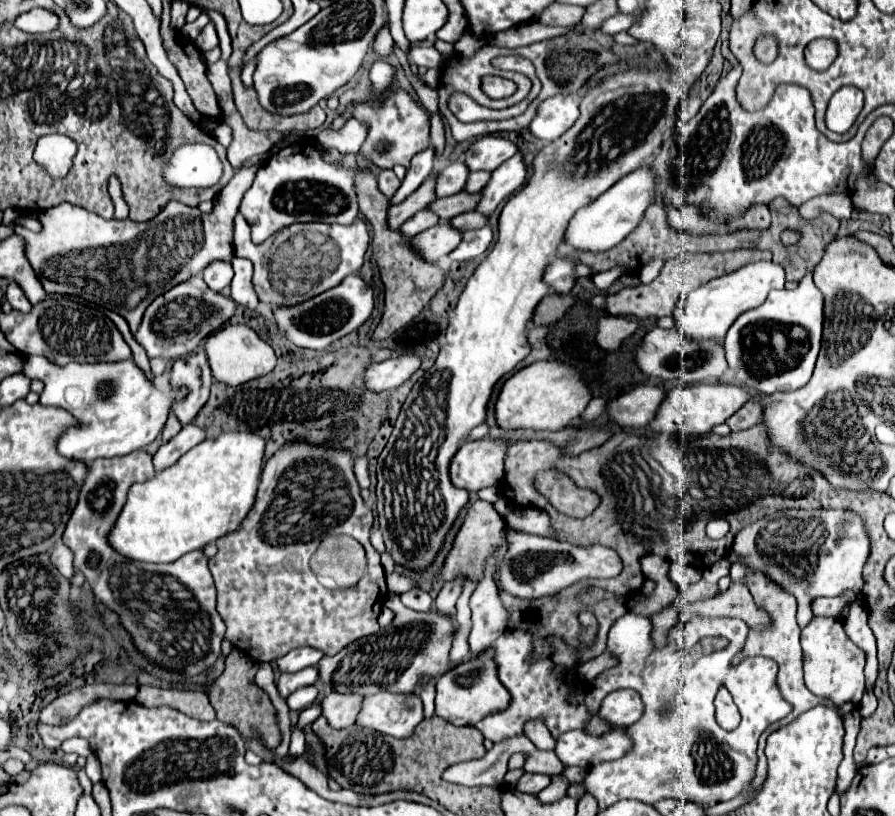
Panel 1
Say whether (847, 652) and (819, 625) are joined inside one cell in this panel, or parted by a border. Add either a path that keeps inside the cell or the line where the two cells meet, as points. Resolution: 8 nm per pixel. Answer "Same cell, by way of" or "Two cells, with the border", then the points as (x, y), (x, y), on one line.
Same cell, by way of (826, 654)

